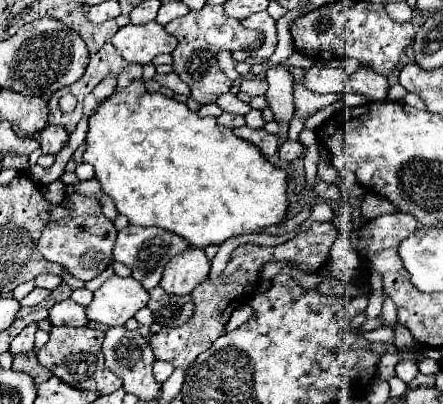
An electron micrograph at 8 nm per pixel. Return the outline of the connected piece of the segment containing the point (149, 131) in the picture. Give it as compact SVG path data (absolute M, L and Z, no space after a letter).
M142 79L134 80L129 90L121 90L115 92L113 96L109 96L107 100L103 100L95 114L89 118L89 130L87 130L87 148L83 154L83 162L91 164L95 168L95 178L101 182L105 194L109 198L113 198L119 214L129 218L129 224L133 226L159 226L165 228L169 232L175 232L179 236L183 236L191 246L195 248L205 248L209 244L221 244L227 238L233 236L241 236L241 234L249 234L249 232L259 232L265 226L273 226L273 224L281 224L287 212L287 174L281 168L275 168L273 164L269 164L257 146L249 144L247 140L241 140L233 134L233 130L217 126L215 118L201 118L199 114L191 112L187 104L176 101L174 98L168 98L159 93L151 94L144 87Z

